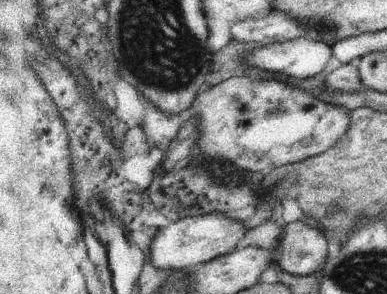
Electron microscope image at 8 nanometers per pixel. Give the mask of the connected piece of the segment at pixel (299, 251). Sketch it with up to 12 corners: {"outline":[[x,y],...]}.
{"outline":[[288,224],[277,264],[296,276],[315,275],[328,260],[324,234]]}

